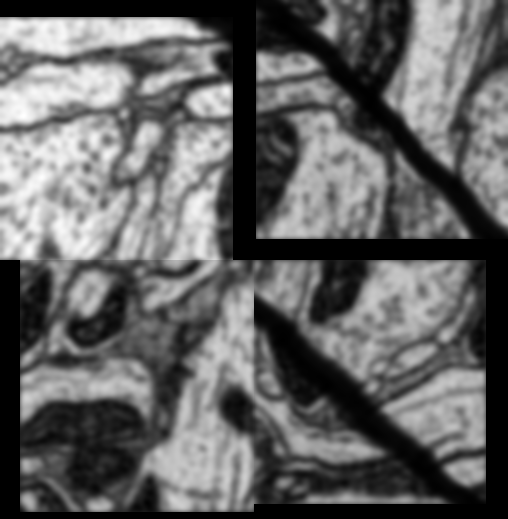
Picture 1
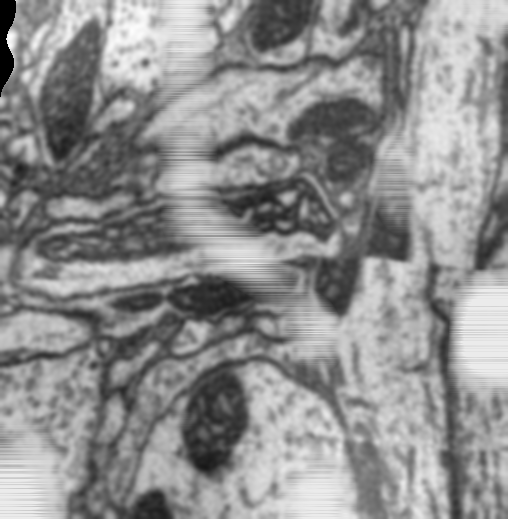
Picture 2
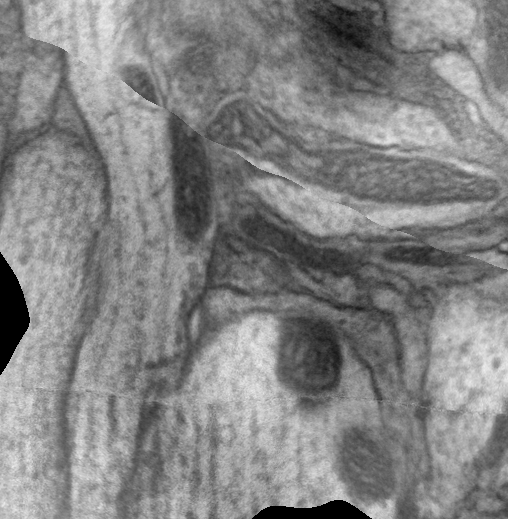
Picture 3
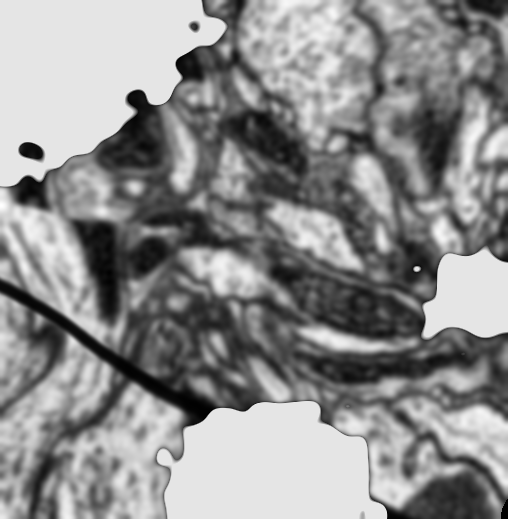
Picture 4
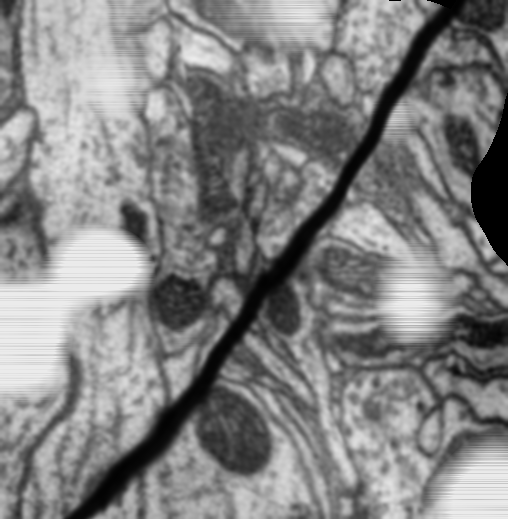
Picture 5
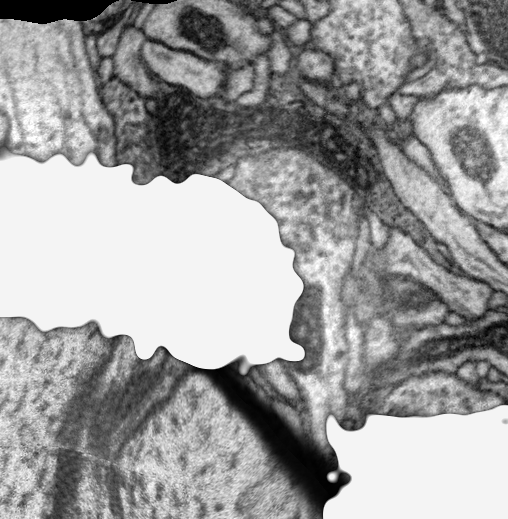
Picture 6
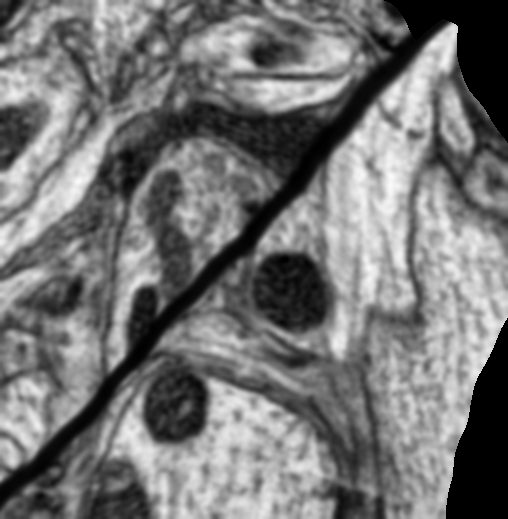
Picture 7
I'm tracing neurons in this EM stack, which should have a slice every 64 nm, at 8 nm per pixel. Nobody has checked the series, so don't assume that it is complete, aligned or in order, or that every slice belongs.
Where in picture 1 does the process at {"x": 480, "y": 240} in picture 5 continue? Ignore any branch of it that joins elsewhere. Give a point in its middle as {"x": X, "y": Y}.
{"x": 268, "y": 383}

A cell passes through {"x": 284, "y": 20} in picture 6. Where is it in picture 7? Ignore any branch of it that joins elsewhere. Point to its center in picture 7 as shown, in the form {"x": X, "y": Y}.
{"x": 180, "y": 17}

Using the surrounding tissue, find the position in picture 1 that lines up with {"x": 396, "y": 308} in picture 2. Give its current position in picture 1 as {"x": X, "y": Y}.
{"x": 430, "y": 100}

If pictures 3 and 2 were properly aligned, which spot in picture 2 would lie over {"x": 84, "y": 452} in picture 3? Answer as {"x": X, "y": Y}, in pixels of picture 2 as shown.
{"x": 437, "y": 514}

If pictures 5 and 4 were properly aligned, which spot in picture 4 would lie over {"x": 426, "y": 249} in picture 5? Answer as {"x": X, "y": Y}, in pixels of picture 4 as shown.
{"x": 384, "y": 266}

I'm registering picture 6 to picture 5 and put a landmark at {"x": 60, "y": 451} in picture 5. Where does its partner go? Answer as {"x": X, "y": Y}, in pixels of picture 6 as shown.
{"x": 91, "y": 401}

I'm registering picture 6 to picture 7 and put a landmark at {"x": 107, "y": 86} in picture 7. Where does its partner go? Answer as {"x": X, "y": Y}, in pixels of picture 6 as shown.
{"x": 374, "y": 97}

